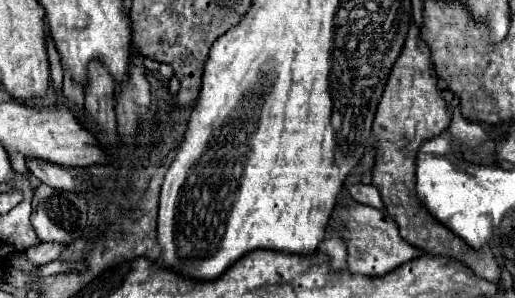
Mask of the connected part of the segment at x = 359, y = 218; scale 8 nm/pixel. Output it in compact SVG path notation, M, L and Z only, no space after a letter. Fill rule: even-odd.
M355 201L345 209L339 209L339 205L337 205L337 209L329 221L329 229L333 229L335 223L341 223L341 219L345 225L343 237L347 243L347 253L349 253L347 265L349 265L351 273L361 273L367 277L381 277L381 275L393 271L395 267L399 267L403 261L413 261L423 255L421 249L415 249L407 241L401 239L401 235L397 231L397 223L389 215L385 215L385 211L379 211L379 209L373 209L367 205L359 205Z

